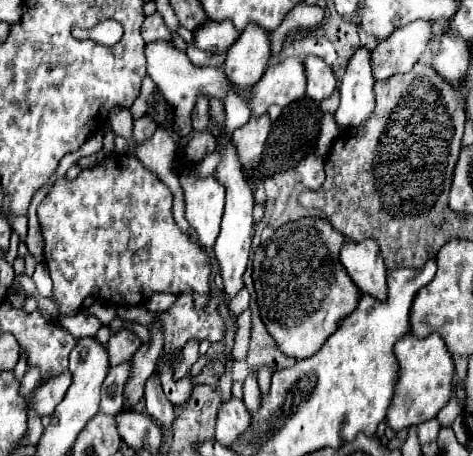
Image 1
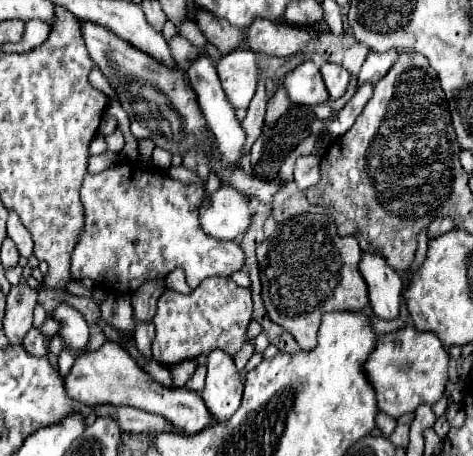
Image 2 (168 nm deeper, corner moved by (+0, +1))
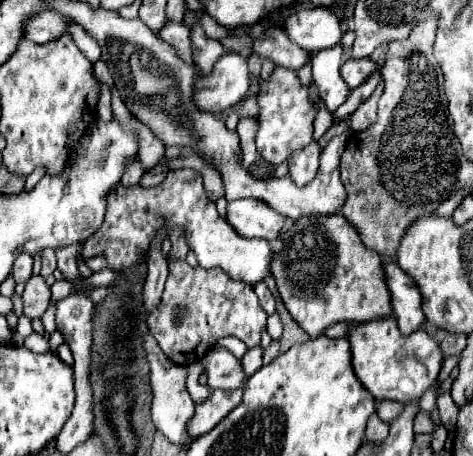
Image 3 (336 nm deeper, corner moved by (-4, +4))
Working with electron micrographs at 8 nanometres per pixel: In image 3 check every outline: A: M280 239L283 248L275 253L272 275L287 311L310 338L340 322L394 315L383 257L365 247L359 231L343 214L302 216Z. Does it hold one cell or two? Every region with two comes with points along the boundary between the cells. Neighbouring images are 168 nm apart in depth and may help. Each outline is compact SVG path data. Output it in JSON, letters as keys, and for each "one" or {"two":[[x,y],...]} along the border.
{"A":"one"}

